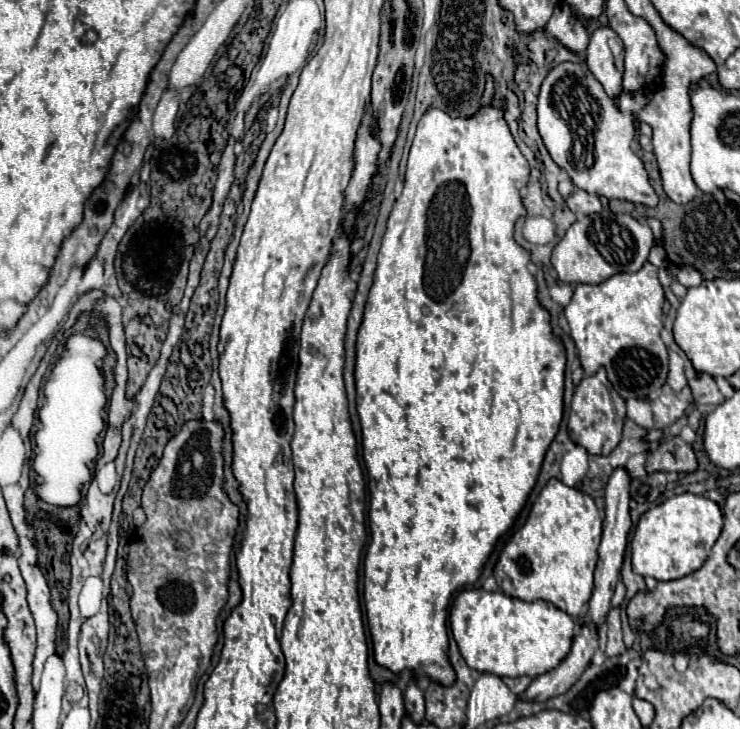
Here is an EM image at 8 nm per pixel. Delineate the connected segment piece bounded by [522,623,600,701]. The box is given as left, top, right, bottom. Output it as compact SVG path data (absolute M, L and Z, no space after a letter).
M588 623L580 625L574 635L572 649L570 649L568 657L558 667L550 669L544 675L538 675L530 683L526 693L522 693L522 699L546 701L550 697L566 693L578 681L578 677L584 673L584 669L590 665L590 659L598 647L600 647L598 627L588 625Z

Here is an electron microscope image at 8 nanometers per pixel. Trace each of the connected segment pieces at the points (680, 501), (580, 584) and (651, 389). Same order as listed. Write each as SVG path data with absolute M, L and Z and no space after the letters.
M682 493L666 499L664 503L648 509L632 537L632 567L642 577L654 577L658 581L672 581L690 575L700 569L722 531L722 511L720 507L692 493Z
M550 479L534 501L526 523L506 541L494 577L502 591L522 601L544 599L576 617L592 595L602 517L594 499L560 479Z
M644 263L644 267L636 273L616 273L608 277L602 283L588 285L580 283L574 289L572 301L564 307L564 315L570 325L570 335L576 343L578 357L582 361L582 369L586 375L592 375L598 371L598 367L604 367L608 373L610 383L618 393L628 399L654 399L658 397L662 385L666 383L668 377L668 351L664 341L660 339L662 331L662 305L664 305L664 291L660 281L652 271L652 263Z

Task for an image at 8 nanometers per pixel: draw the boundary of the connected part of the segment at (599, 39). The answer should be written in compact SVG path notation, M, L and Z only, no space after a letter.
M598 27L592 33L590 45L586 49L586 63L590 65L590 71L594 73L594 77L598 77L610 97L620 93L624 75L624 59L614 57L616 41L618 35L610 27Z

